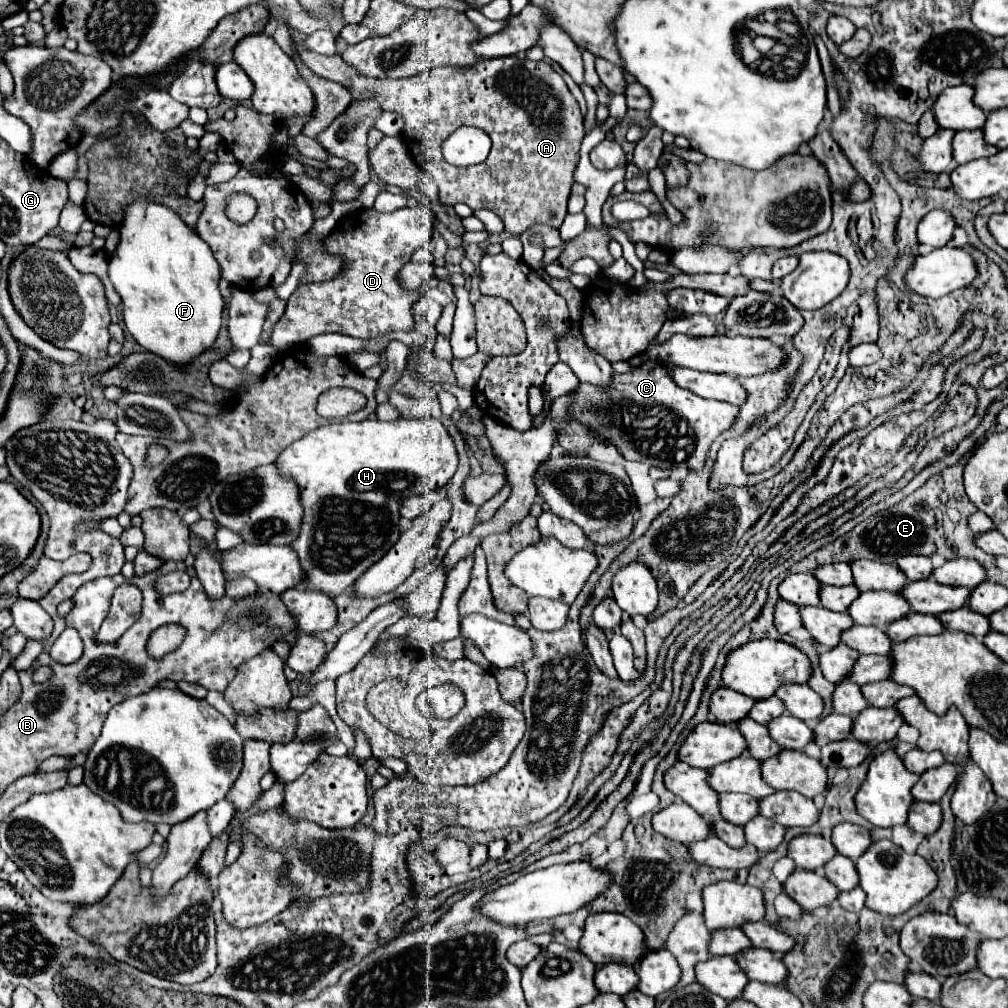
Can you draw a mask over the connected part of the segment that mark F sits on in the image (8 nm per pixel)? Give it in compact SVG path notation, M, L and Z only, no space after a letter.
M142 195L124 207L118 233L120 243L110 257L108 275L114 289L122 297L124 323L128 331L146 351L156 353L176 365L186 365L196 355L212 347L222 325L224 299L218 291L220 265L216 263L212 249L172 209L152 201L148 195Z

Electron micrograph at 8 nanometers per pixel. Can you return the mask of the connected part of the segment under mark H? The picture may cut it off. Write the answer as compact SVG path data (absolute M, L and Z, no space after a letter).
M364 419L360 423L330 423L310 431L280 451L274 465L280 477L290 475L294 479L304 507L300 535L290 545L298 553L304 571L302 587L322 591L334 599L392 549L400 537L398 509L402 499L444 487L458 467L458 455L448 431L436 419L396 419L388 423Z

